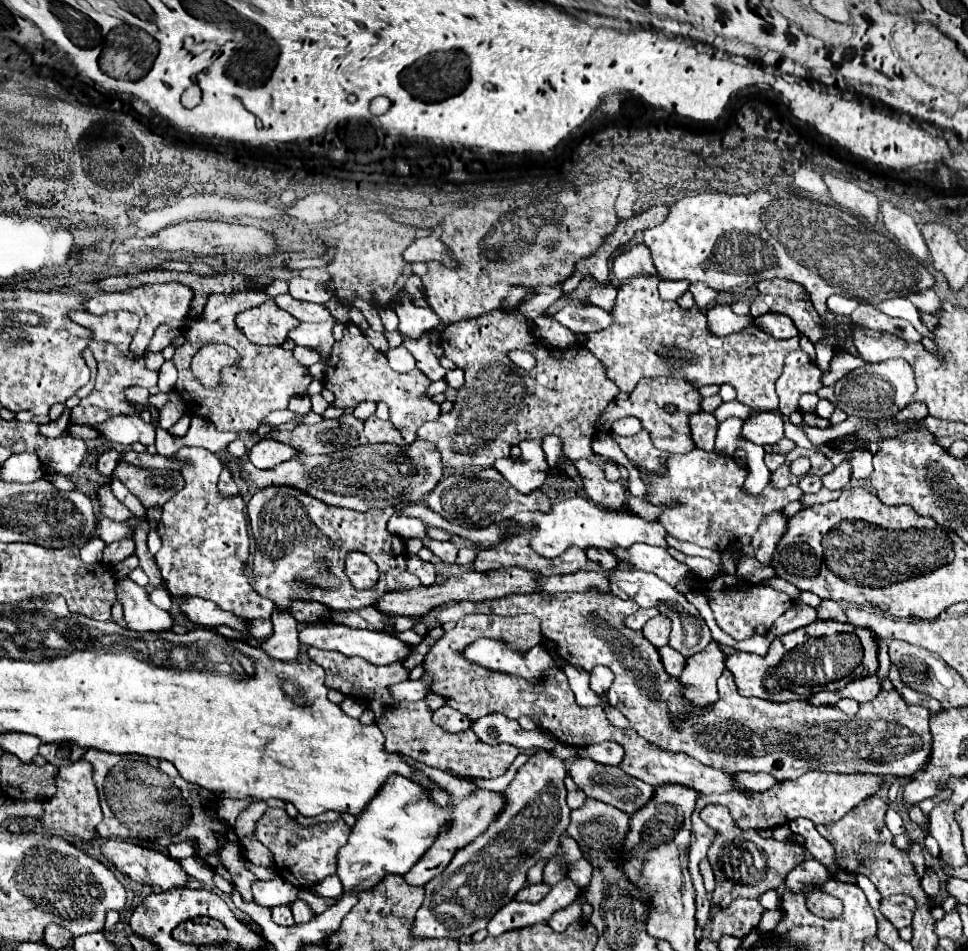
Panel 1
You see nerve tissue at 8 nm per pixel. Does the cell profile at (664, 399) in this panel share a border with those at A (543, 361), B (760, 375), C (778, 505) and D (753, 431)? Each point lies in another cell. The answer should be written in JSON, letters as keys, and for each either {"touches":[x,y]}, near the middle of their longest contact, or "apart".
{"A":{"touches":[600,413]},"B":{"touches":[665,376]},"C":{"touches":[682,453]},"D":"apart"}

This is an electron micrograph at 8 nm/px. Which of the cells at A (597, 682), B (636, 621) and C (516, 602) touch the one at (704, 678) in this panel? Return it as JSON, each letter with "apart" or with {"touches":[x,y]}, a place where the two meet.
{"A":"apart","B":"apart","C":{"touches":[686,696]}}

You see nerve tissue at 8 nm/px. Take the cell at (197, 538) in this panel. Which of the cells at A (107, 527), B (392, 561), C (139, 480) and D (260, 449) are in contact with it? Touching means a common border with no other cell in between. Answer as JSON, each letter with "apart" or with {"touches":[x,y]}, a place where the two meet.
{"A":"apart","B":{"touches":[260,593]},"C":{"touches":[178,491]},"D":"apart"}

